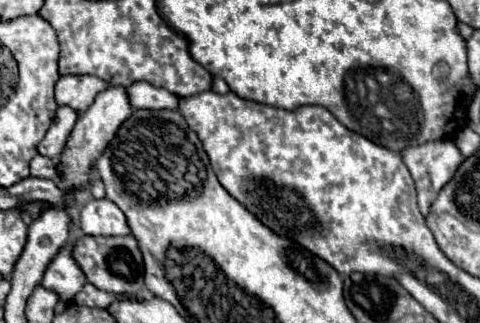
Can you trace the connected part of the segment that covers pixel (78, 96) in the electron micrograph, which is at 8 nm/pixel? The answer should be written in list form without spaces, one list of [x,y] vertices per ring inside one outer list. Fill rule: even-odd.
[[[62,76],[56,84],[56,104],[84,114],[94,102],[94,96],[107,87],[108,83],[98,76]]]

